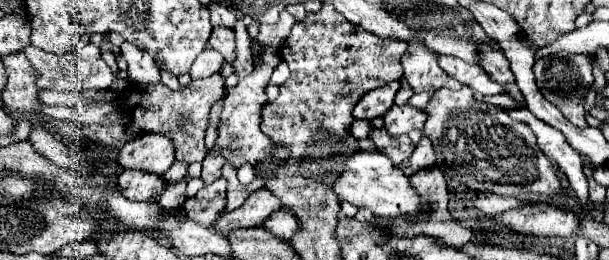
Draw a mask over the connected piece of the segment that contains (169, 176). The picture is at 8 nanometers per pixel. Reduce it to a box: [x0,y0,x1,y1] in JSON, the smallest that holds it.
[160,161,188,182]

